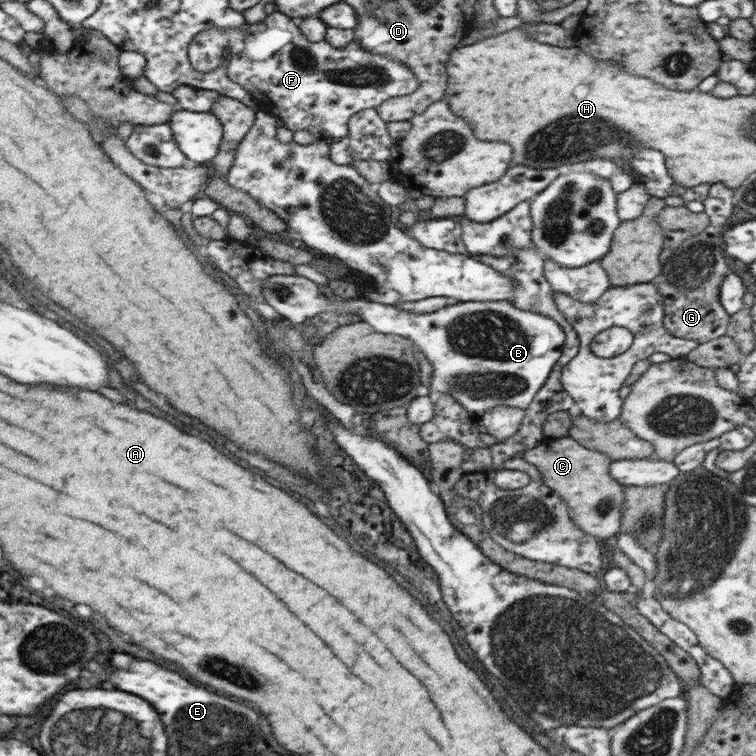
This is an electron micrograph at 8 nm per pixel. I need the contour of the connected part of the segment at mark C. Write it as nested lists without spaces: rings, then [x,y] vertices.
[[[568,436],[542,440],[534,448],[524,451],[523,459],[534,464],[545,486],[566,502],[568,515],[585,534],[597,538],[617,537],[626,510],[627,488],[617,483],[610,473],[613,462],[610,453],[586,448]]]

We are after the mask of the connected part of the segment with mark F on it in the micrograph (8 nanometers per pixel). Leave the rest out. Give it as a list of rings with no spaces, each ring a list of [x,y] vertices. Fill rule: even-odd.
[[[278,10],[278,12],[272,12],[268,14],[262,22],[257,24],[247,24],[245,30],[231,30],[231,28],[210,28],[209,30],[204,30],[199,34],[194,36],[194,39],[190,41],[188,45],[187,56],[191,66],[198,71],[206,72],[216,70],[220,68],[221,60],[223,60],[223,54],[225,54],[226,49],[230,53],[229,64],[228,64],[228,77],[232,82],[239,84],[242,88],[245,88],[252,96],[254,100],[258,100],[259,108],[261,110],[272,113],[276,118],[280,120],[280,123],[284,125],[288,130],[292,130],[292,133],[297,132],[298,130],[306,130],[311,134],[314,134],[318,140],[326,140],[328,138],[340,138],[344,139],[349,132],[348,122],[350,117],[354,116],[358,111],[362,111],[366,108],[376,109],[382,102],[388,98],[399,97],[402,95],[408,95],[416,89],[418,89],[418,80],[414,76],[414,72],[410,71],[406,66],[400,65],[399,63],[393,62],[391,59],[382,57],[378,54],[373,54],[364,50],[358,42],[352,41],[345,48],[334,48],[330,46],[328,42],[322,40],[320,42],[312,42],[306,38],[297,24],[294,24],[294,20],[286,17],[286,14],[283,14]]]

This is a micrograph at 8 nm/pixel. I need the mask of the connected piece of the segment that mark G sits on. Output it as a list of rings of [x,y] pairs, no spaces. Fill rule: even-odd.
[[[723,182],[712,183],[708,196],[702,201],[704,212],[709,216],[709,225],[689,240],[684,240],[674,258],[666,260],[662,274],[668,276],[668,282],[676,288],[676,294],[664,294],[664,327],[678,338],[694,339],[706,343],[726,335],[730,315],[720,304],[720,284],[730,274],[730,268],[724,257],[724,239],[722,234],[728,230],[728,218],[734,214],[734,189]]]

